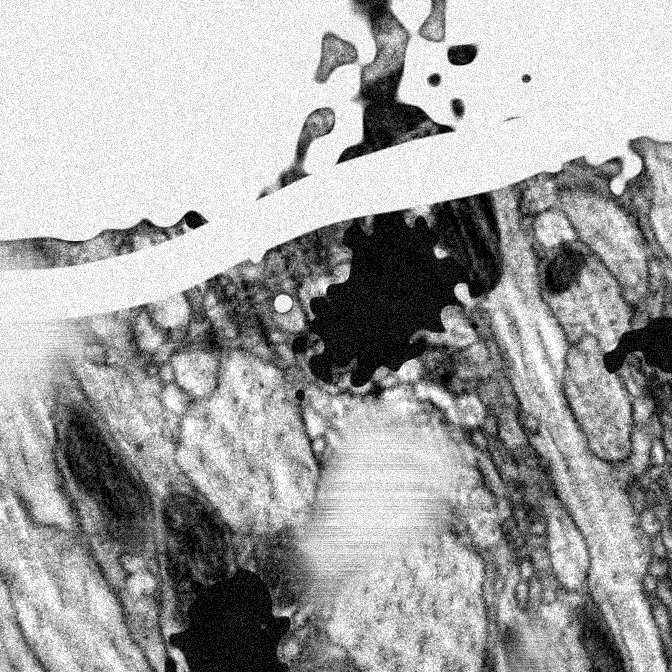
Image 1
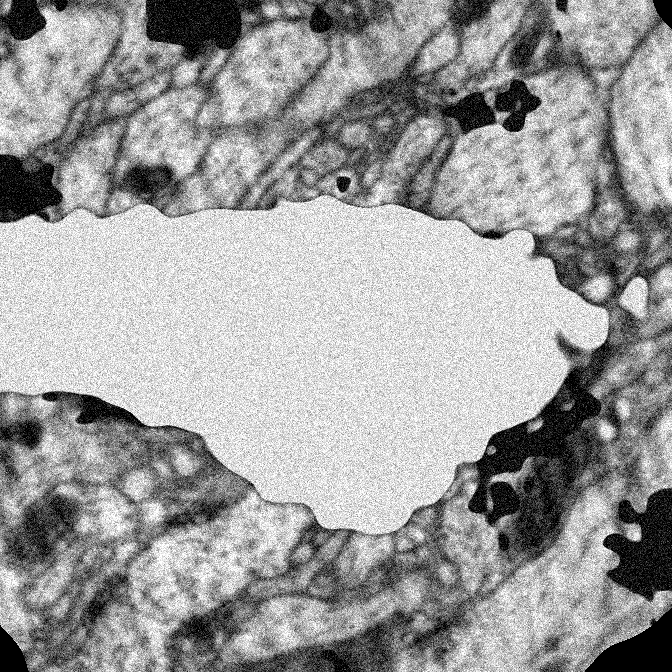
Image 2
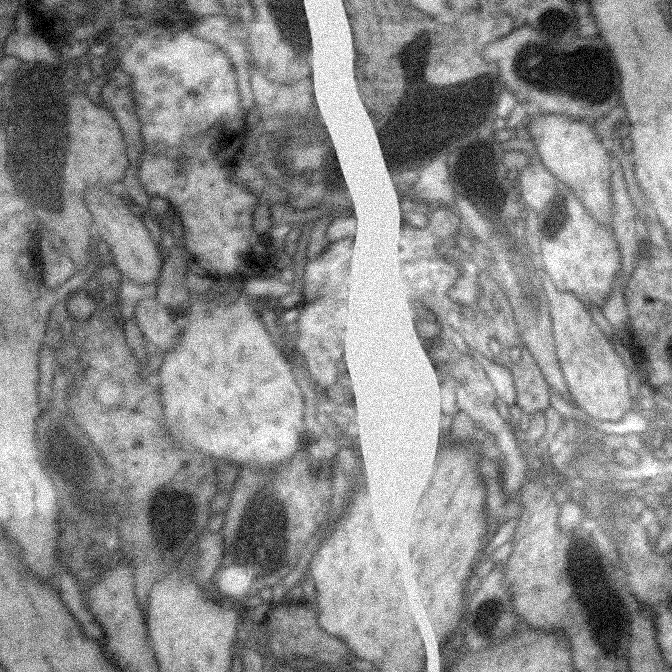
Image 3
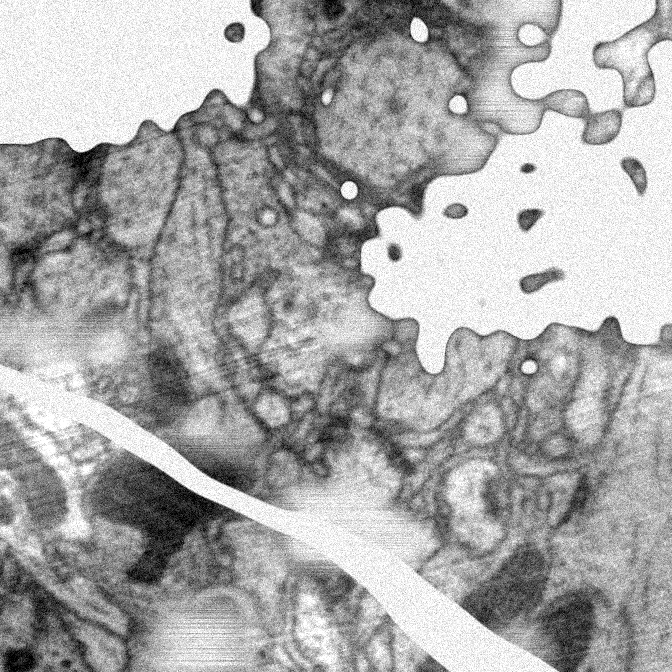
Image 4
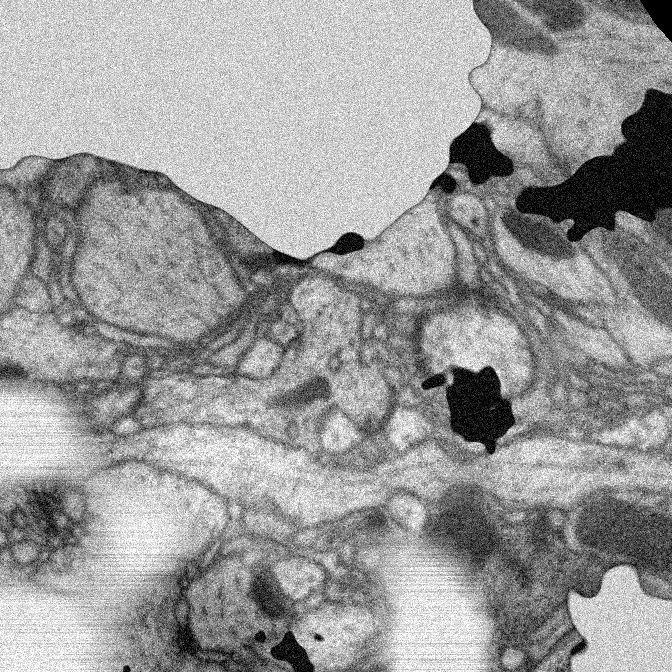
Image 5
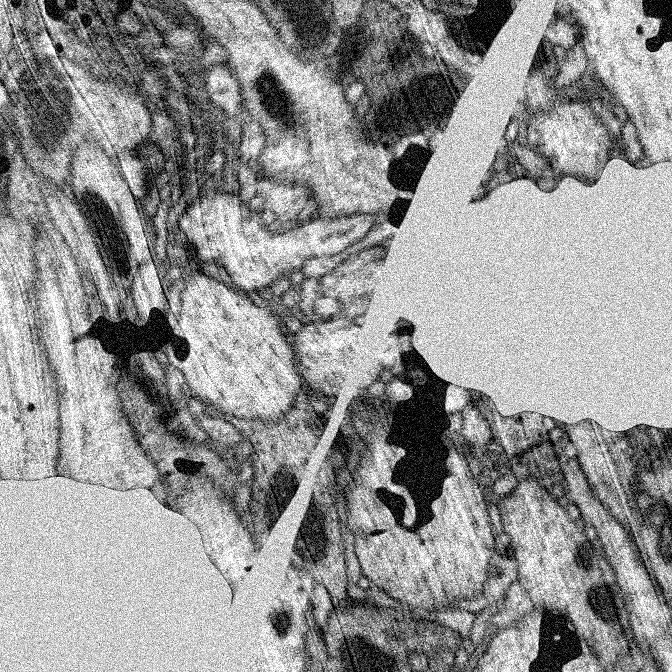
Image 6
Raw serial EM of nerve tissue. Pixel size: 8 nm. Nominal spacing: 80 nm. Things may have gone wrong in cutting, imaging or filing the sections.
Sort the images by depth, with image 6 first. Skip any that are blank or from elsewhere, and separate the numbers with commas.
6, 5, 4, 3, 2, 1

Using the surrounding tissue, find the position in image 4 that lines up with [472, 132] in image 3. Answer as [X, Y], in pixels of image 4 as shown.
[132, 463]

